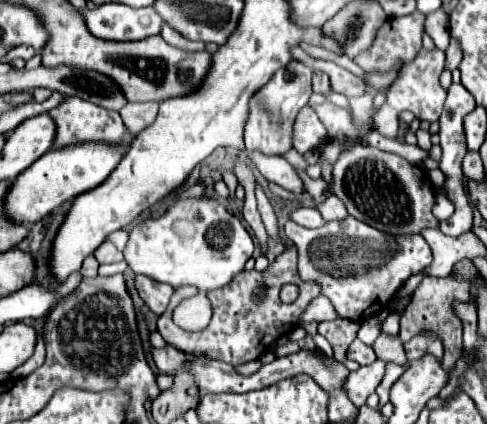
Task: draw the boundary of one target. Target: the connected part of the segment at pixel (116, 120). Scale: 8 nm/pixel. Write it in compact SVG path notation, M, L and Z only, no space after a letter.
M65 96L65 100L49 112L57 124L57 136L55 136L55 144L53 148L63 148L69 144L77 144L77 142L87 142L87 140L101 140L101 142L131 142L131 136L127 134L127 128L123 126L123 120L119 116L119 112L113 110L105 110L101 106L95 106L93 102L75 98L75 96Z

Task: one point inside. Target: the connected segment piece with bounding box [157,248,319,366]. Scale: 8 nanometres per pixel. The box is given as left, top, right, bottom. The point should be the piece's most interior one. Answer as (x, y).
(247, 314)

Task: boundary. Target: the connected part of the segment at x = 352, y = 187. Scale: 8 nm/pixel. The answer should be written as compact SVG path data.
M353 146L339 156L333 168L331 192L343 200L353 218L367 222L377 230L387 230L389 234L417 234L423 228L439 226L439 220L431 212L435 194L427 174L397 154L369 146Z

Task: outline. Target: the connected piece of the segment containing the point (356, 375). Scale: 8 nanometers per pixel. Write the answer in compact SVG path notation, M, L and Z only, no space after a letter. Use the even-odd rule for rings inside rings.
M377 360L371 366L361 366L359 370L350 372L347 384L345 384L347 386L345 392L357 408L365 404L369 394L375 392L375 388L379 386L379 380L383 380L385 368L387 368L387 362Z

